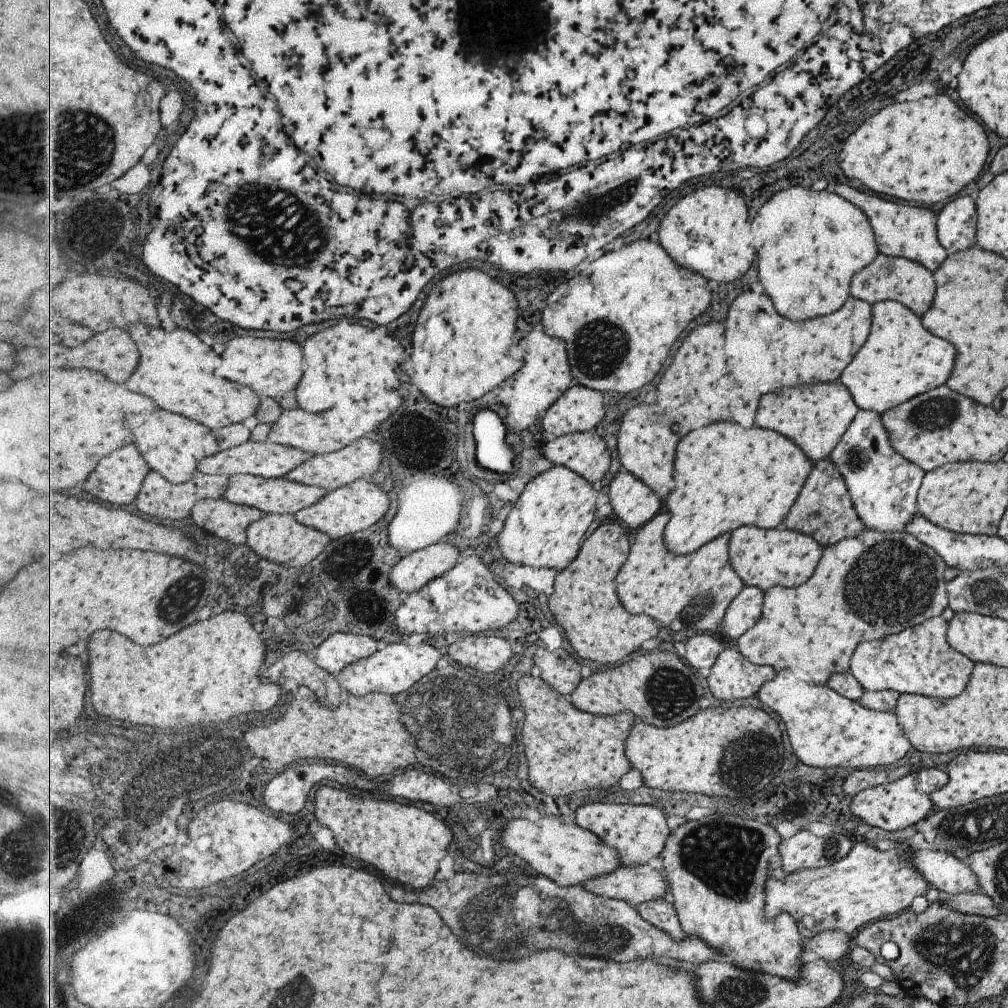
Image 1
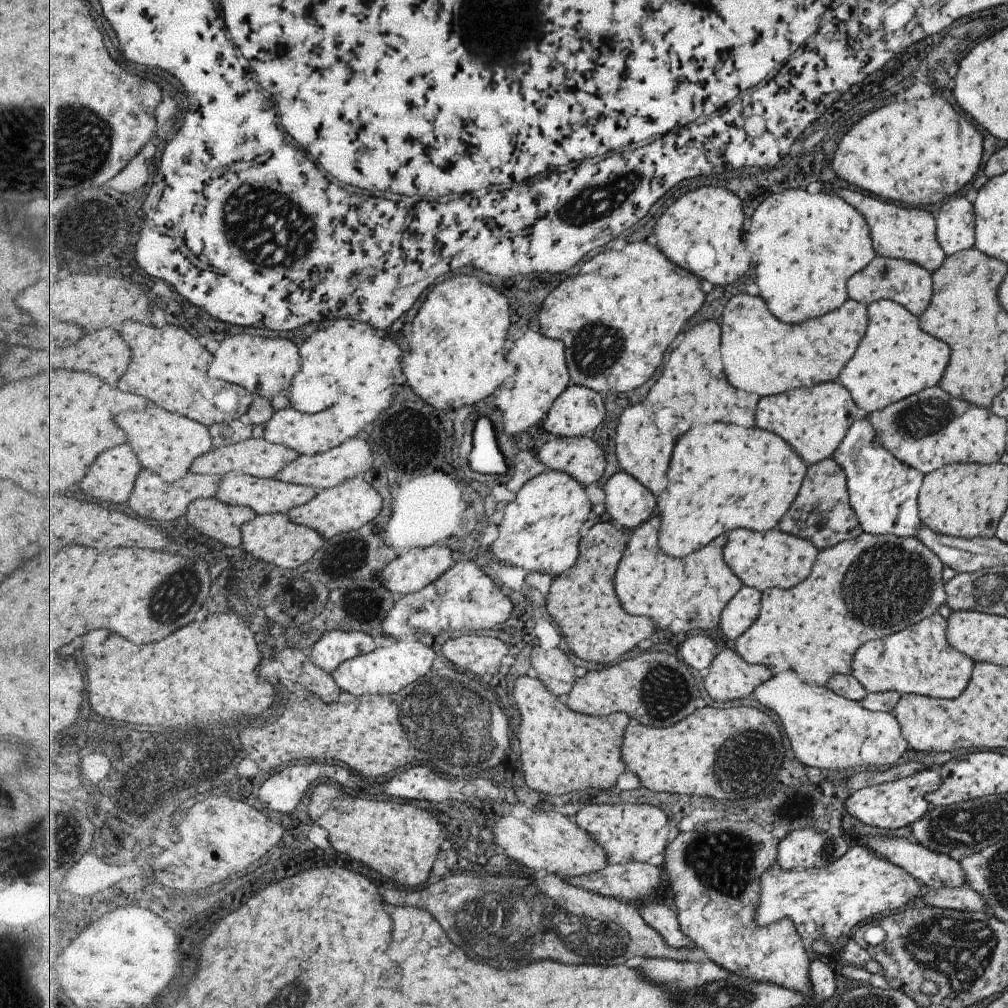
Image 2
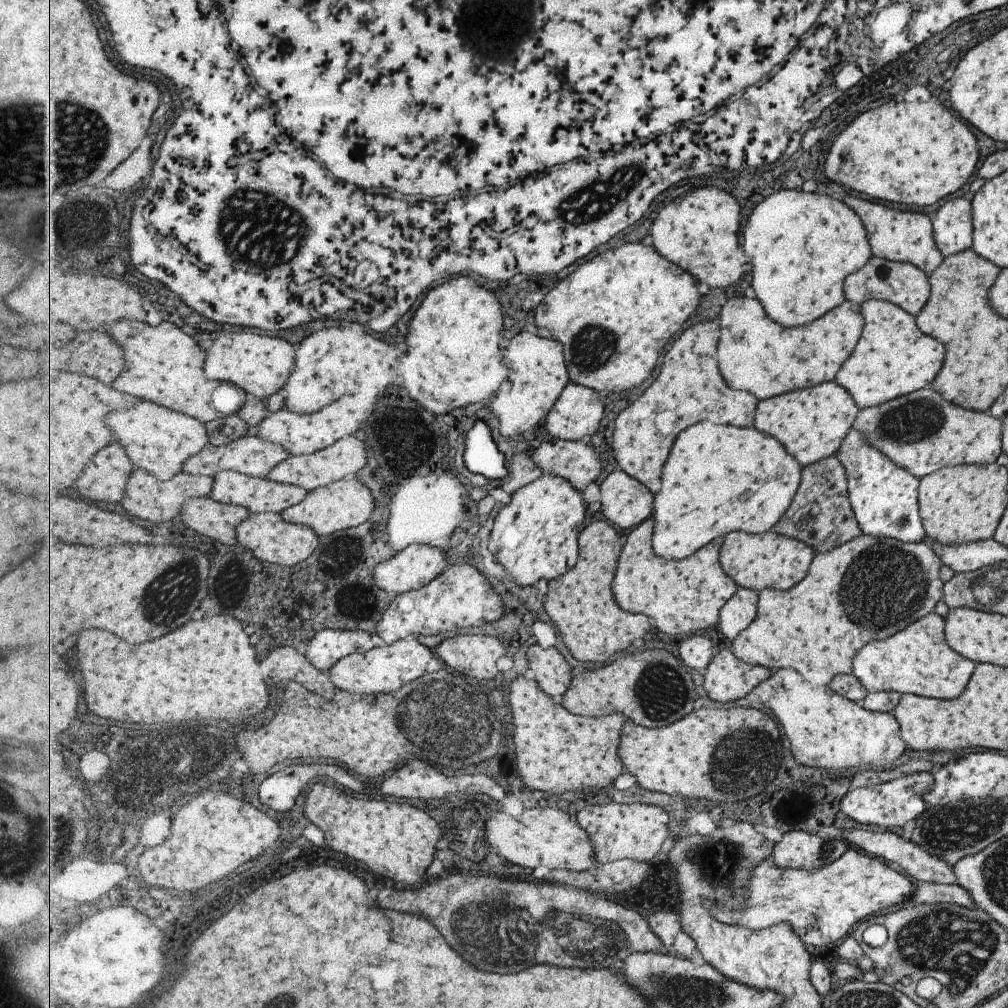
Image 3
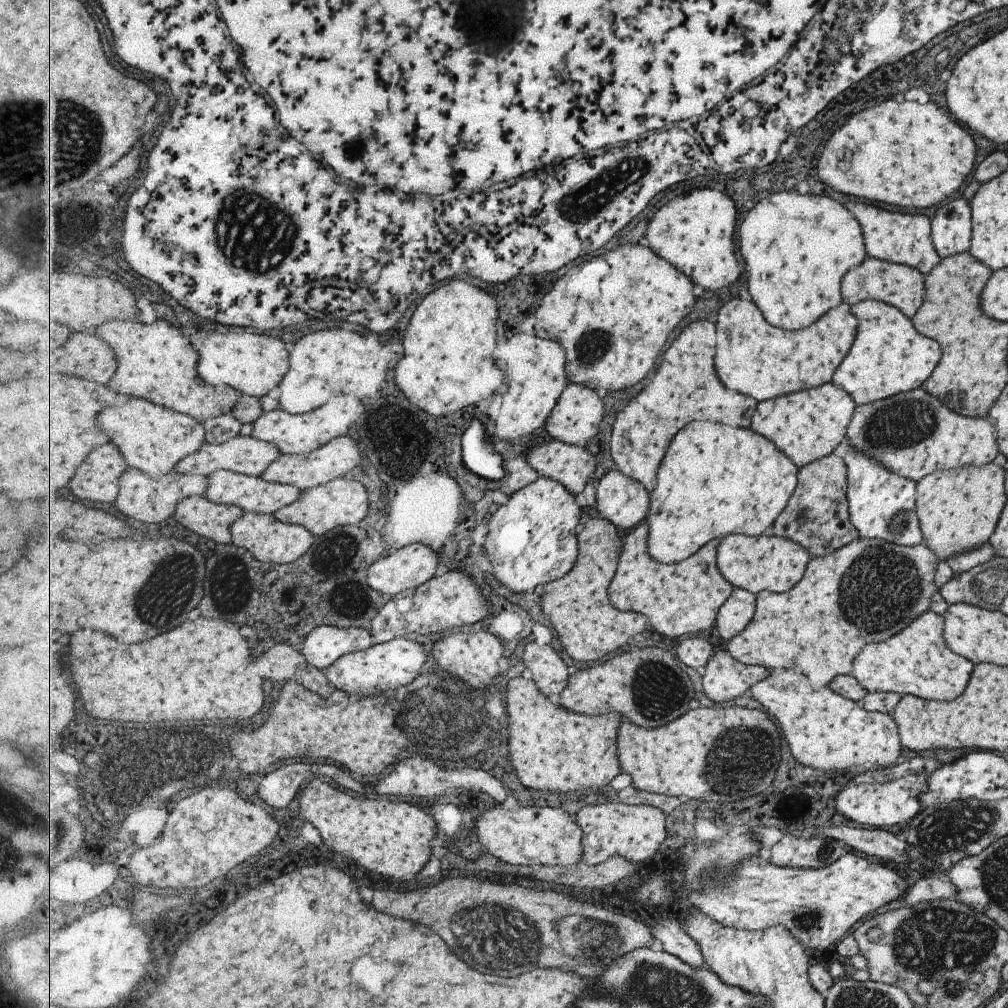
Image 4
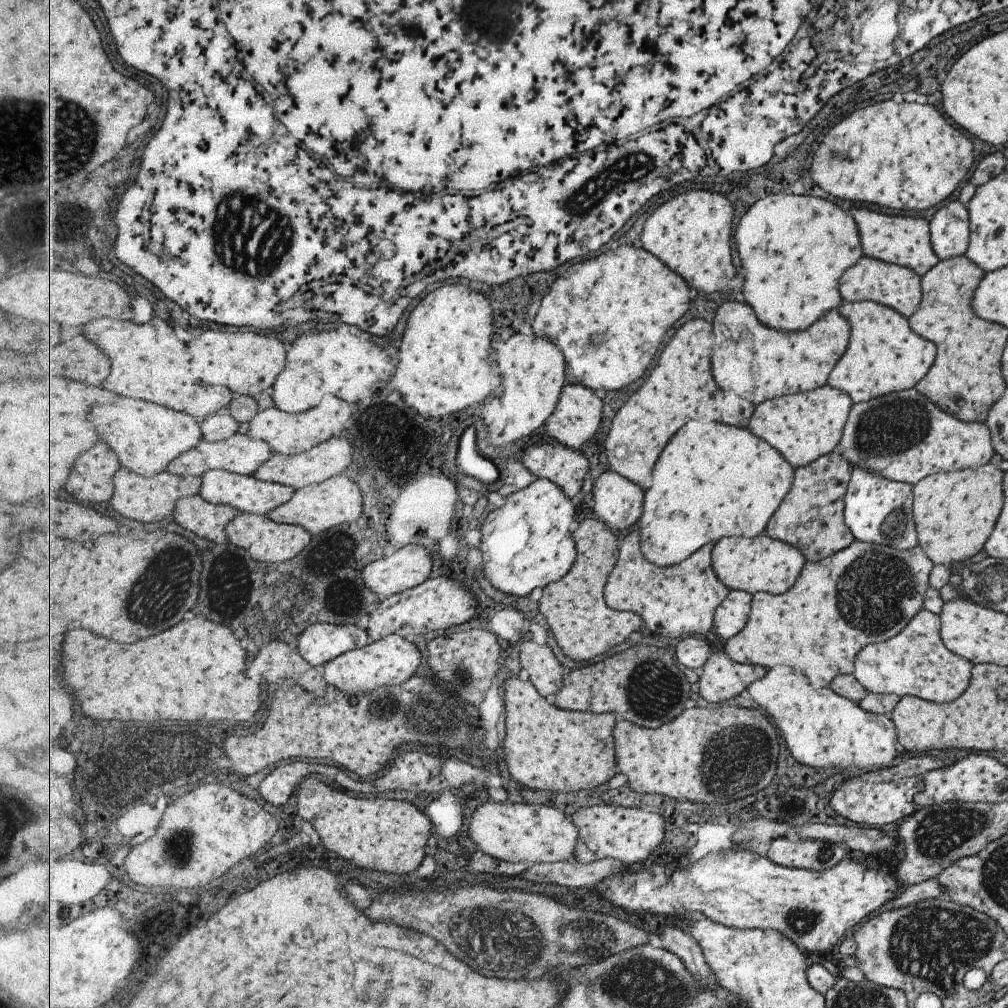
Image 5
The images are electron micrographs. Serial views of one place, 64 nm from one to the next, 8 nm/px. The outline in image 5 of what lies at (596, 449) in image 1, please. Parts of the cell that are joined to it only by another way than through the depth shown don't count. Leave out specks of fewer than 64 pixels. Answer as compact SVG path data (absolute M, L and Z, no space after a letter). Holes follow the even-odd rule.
M537 439L525 452L521 460L538 478L549 478L557 486L561 486L571 498L578 498L583 480L589 475L589 460L558 441L548 443Z

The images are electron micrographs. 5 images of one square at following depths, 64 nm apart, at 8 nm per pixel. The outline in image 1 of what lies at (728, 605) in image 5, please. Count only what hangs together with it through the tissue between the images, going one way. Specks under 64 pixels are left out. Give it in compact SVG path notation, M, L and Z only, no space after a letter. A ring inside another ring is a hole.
M746 586L727 609L723 631L729 638L739 640L761 620L766 594L759 587Z

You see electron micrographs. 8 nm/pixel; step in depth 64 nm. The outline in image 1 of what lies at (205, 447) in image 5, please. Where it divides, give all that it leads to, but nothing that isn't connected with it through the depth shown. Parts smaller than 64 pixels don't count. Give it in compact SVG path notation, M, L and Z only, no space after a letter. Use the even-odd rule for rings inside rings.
M249 441L243 446L222 449L219 454L199 462L198 468L199 471L212 475L252 474L253 476L278 479L291 474L291 470L298 469L299 466L303 466L307 460L311 460L313 457L313 454L310 454L307 450L301 450L301 448L285 446L270 441L264 443Z

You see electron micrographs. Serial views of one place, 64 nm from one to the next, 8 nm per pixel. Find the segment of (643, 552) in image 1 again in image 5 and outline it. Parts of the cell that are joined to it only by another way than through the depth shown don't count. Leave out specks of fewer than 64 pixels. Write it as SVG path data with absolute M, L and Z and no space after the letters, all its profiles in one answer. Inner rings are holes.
M637 528L624 538L618 565L607 582L607 604L615 610L642 615L646 628L655 635L683 639L693 634L707 634L713 628L715 612L731 592L715 572L715 545L706 544L681 564L661 567L643 556L641 530Z

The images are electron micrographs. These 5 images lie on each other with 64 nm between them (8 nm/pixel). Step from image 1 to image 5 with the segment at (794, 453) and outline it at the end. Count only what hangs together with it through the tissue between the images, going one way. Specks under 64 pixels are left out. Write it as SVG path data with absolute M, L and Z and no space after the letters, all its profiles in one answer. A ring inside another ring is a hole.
M689 422L675 434L655 466L654 485L646 490L643 518L638 522L643 556L657 566L673 566L686 561L711 542L727 537L755 538L765 534L771 518L786 501L795 482L796 469L774 446L757 438L751 430L719 422Z

